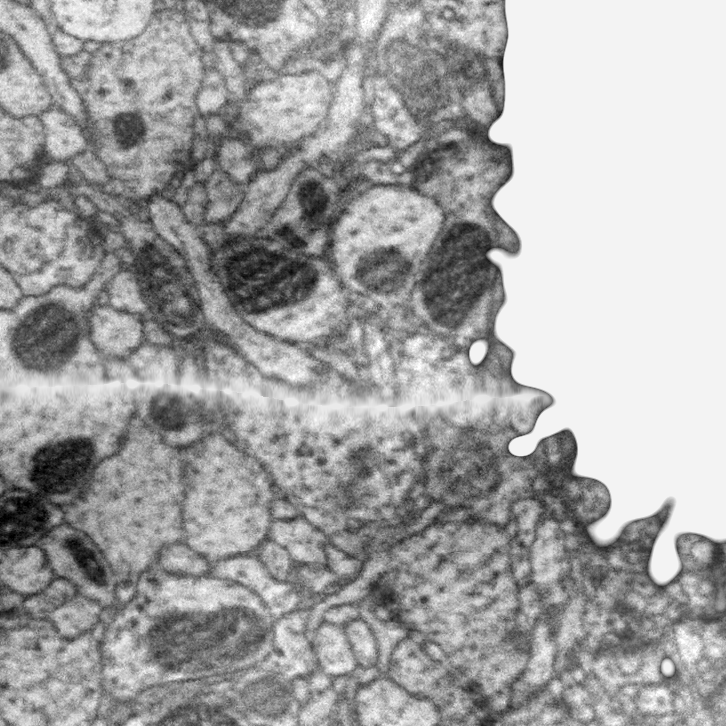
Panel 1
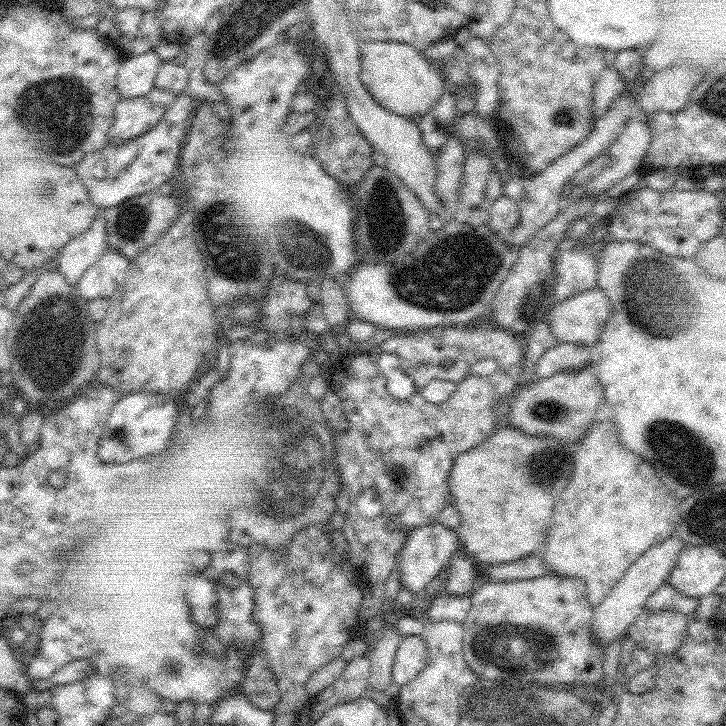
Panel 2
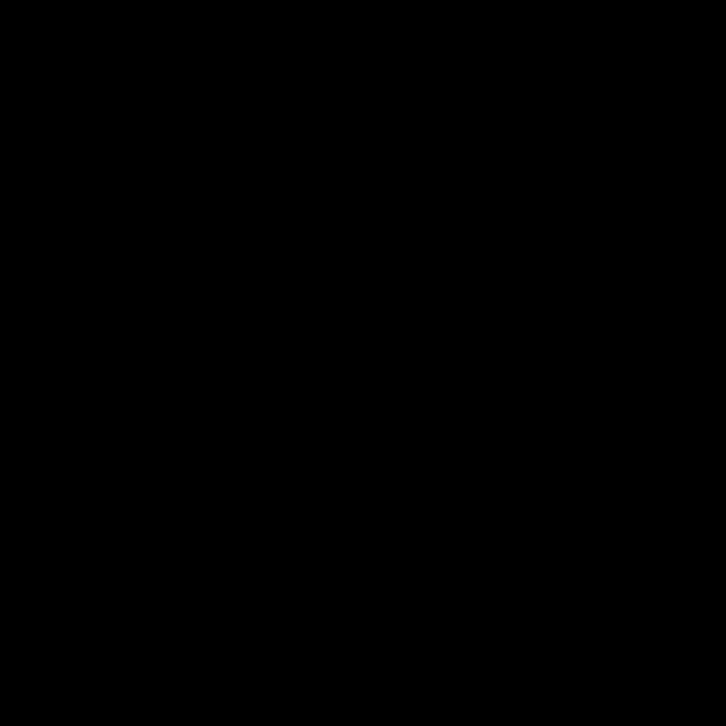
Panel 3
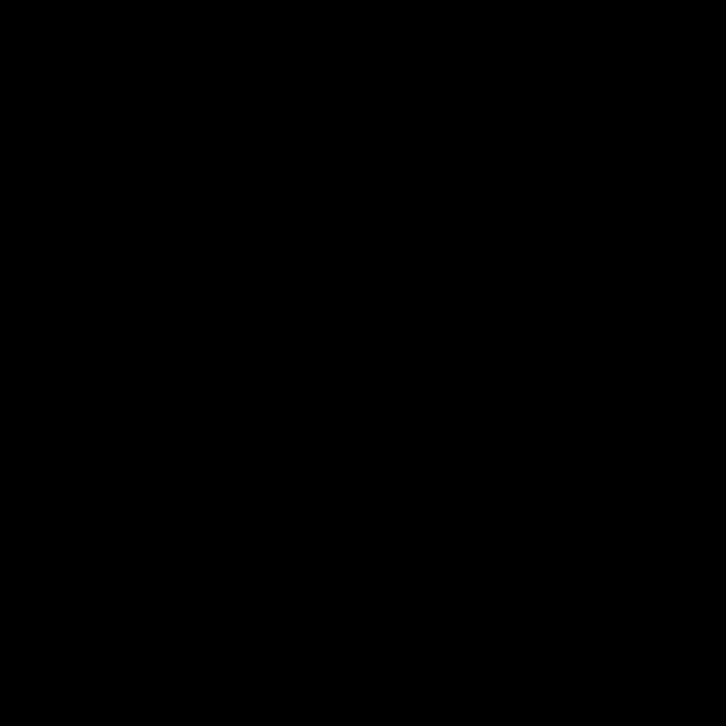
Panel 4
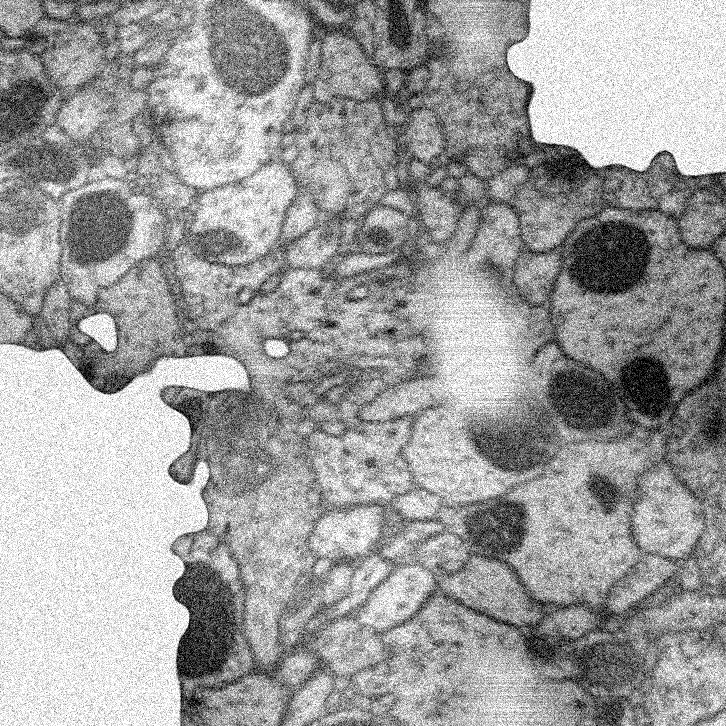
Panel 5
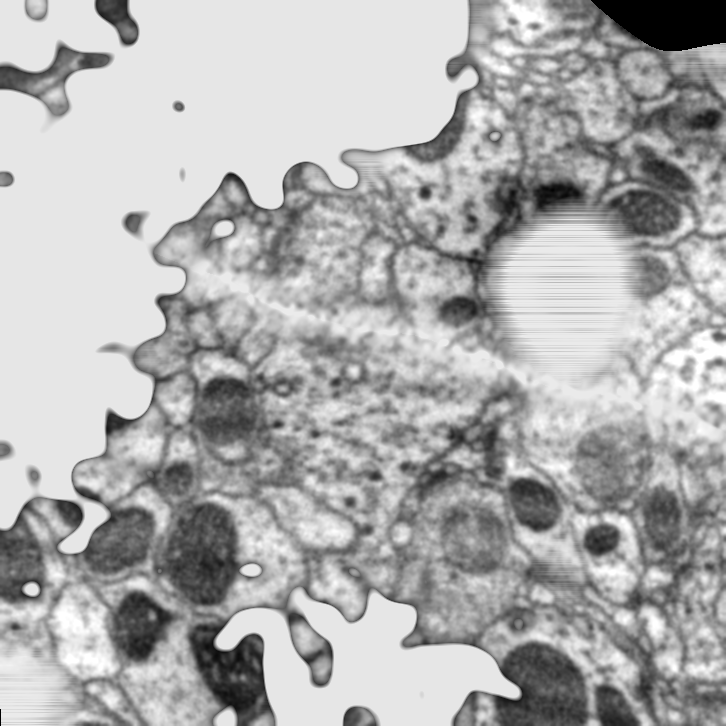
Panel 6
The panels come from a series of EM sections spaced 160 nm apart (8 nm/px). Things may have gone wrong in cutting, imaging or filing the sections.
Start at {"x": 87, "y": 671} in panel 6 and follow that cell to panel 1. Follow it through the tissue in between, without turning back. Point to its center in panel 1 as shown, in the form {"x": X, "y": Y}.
{"x": 25, "y": 571}

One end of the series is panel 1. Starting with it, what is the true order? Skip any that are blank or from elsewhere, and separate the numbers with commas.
1, 2, 5, 6

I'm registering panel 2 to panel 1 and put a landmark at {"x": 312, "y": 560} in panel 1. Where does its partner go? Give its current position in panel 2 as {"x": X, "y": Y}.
{"x": 427, "y": 563}

